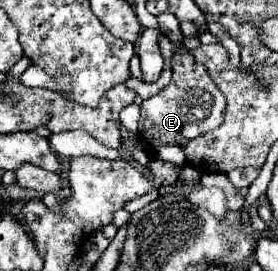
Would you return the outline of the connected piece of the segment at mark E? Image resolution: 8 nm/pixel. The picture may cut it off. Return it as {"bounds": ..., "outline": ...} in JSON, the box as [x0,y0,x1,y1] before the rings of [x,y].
{"bounds":[139,46,225,158],"outline":[[[185,46],[175,48],[173,56],[173,76],[171,82],[155,96],[147,98],[141,104],[141,118],[139,118],[139,136],[145,144],[145,152],[153,158],[155,148],[161,144],[175,144],[183,146],[189,140],[213,130],[223,122],[225,110],[225,96],[217,90],[217,84],[209,78],[205,66],[197,64],[191,56],[191,50]]]}

